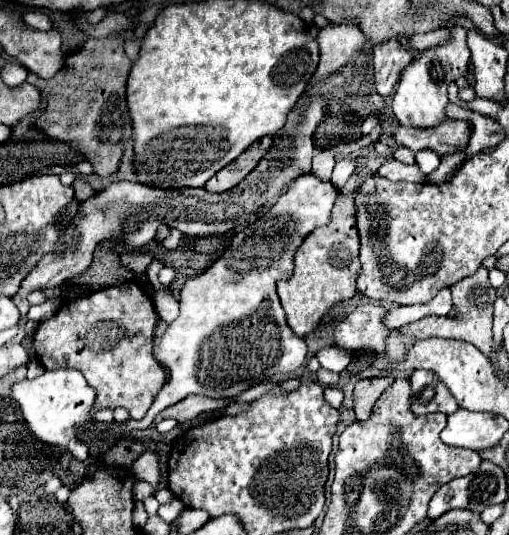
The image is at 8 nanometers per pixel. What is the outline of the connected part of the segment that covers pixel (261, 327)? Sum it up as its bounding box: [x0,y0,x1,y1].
[107,174,337,438]

